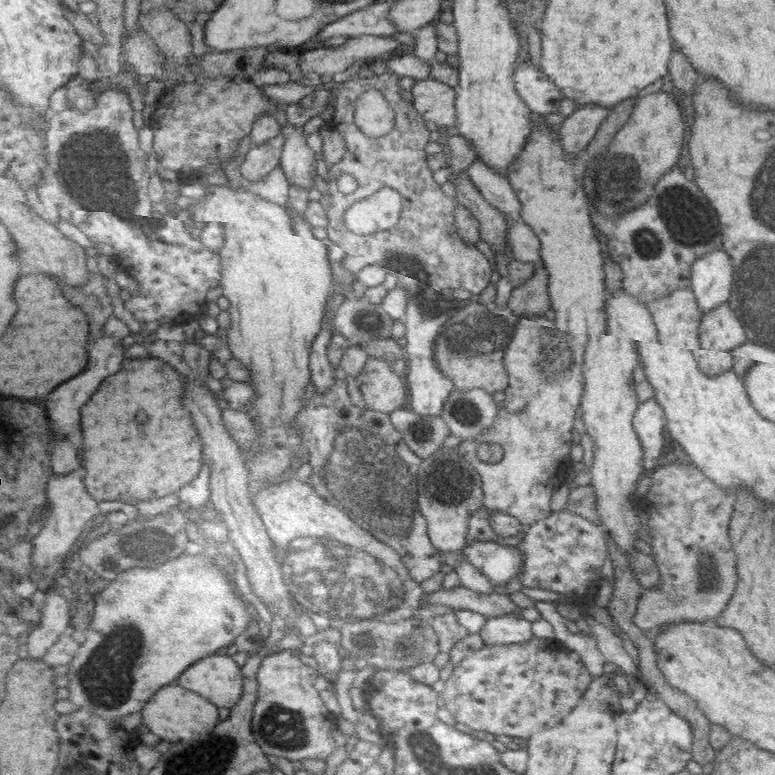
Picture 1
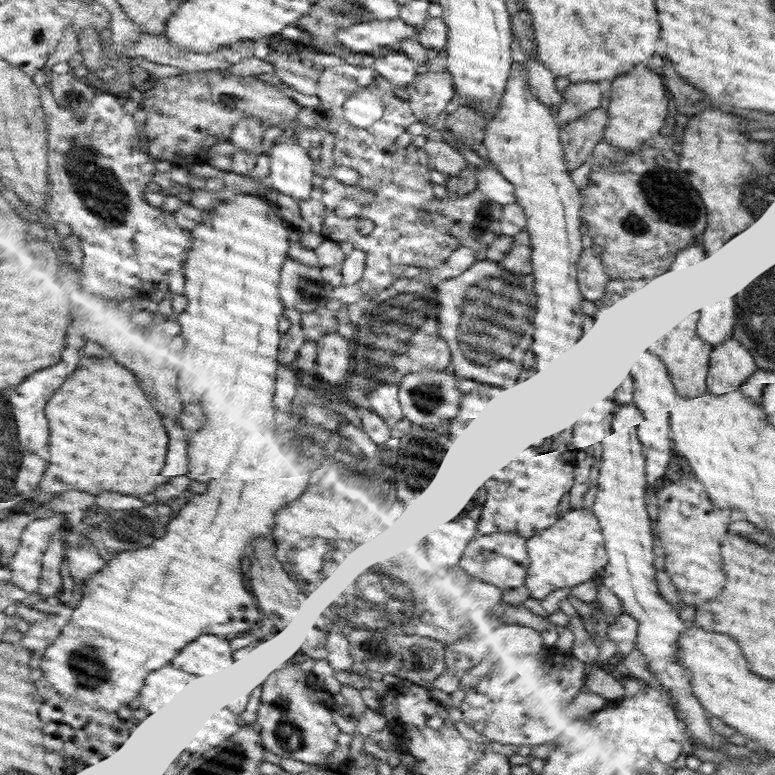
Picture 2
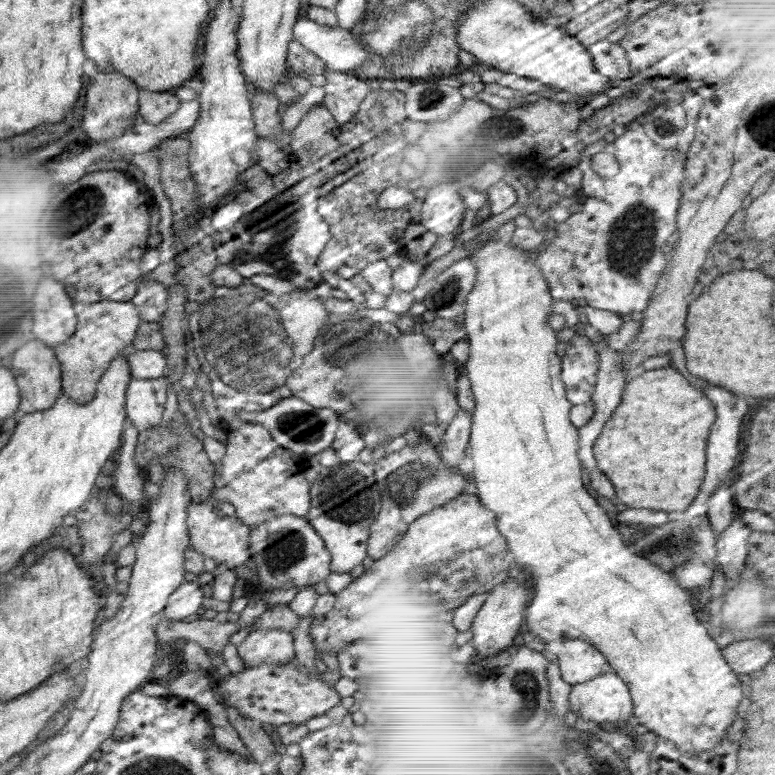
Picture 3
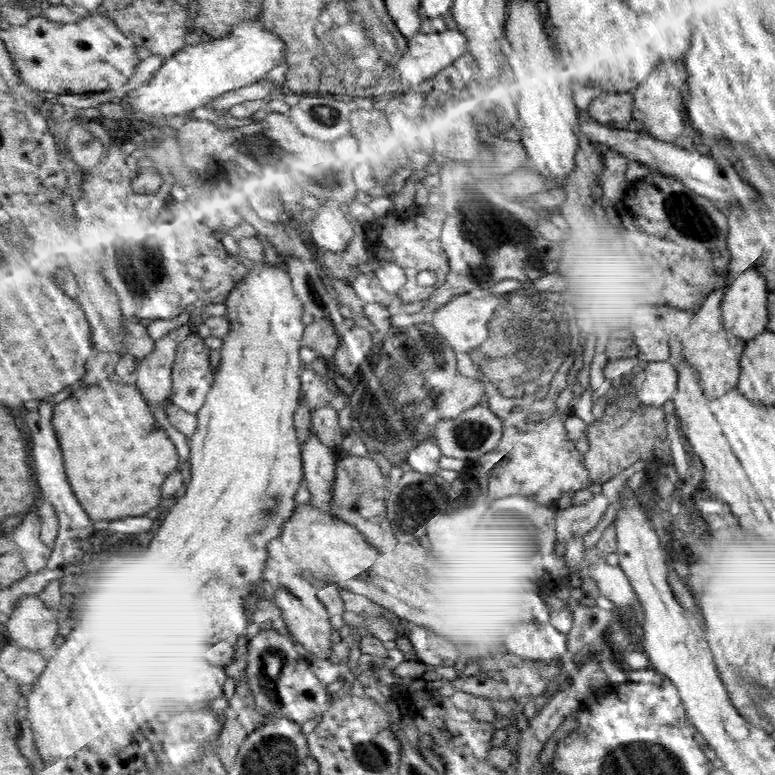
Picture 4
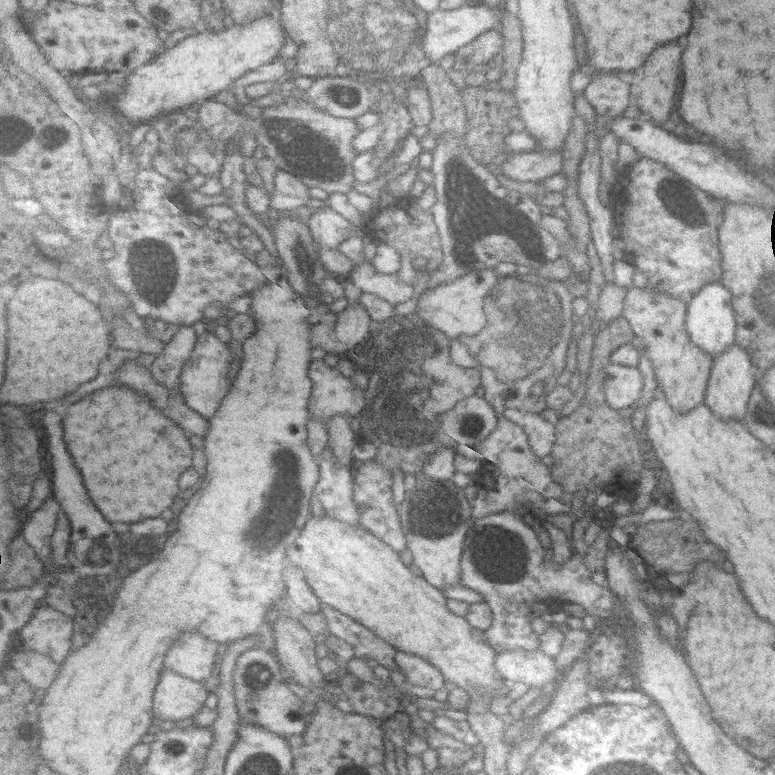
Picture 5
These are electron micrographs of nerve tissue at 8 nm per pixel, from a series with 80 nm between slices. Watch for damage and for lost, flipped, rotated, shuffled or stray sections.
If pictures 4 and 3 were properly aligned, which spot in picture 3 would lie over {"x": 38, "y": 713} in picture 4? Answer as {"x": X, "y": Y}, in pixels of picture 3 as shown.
{"x": 732, "y": 707}

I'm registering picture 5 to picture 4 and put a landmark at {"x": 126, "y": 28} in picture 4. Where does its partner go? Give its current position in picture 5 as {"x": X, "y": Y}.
{"x": 141, "y": 7}

